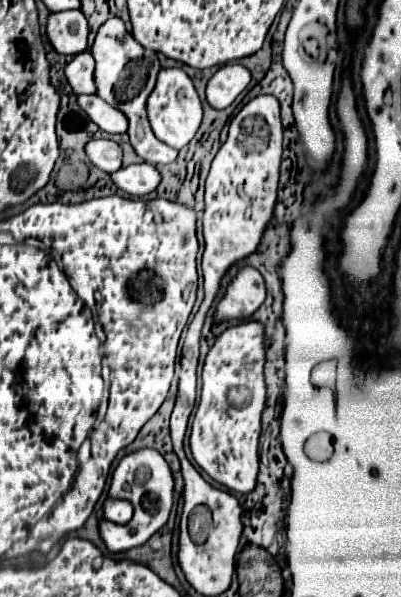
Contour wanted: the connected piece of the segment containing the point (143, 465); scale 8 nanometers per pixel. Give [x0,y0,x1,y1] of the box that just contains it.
[98,449,174,553]

